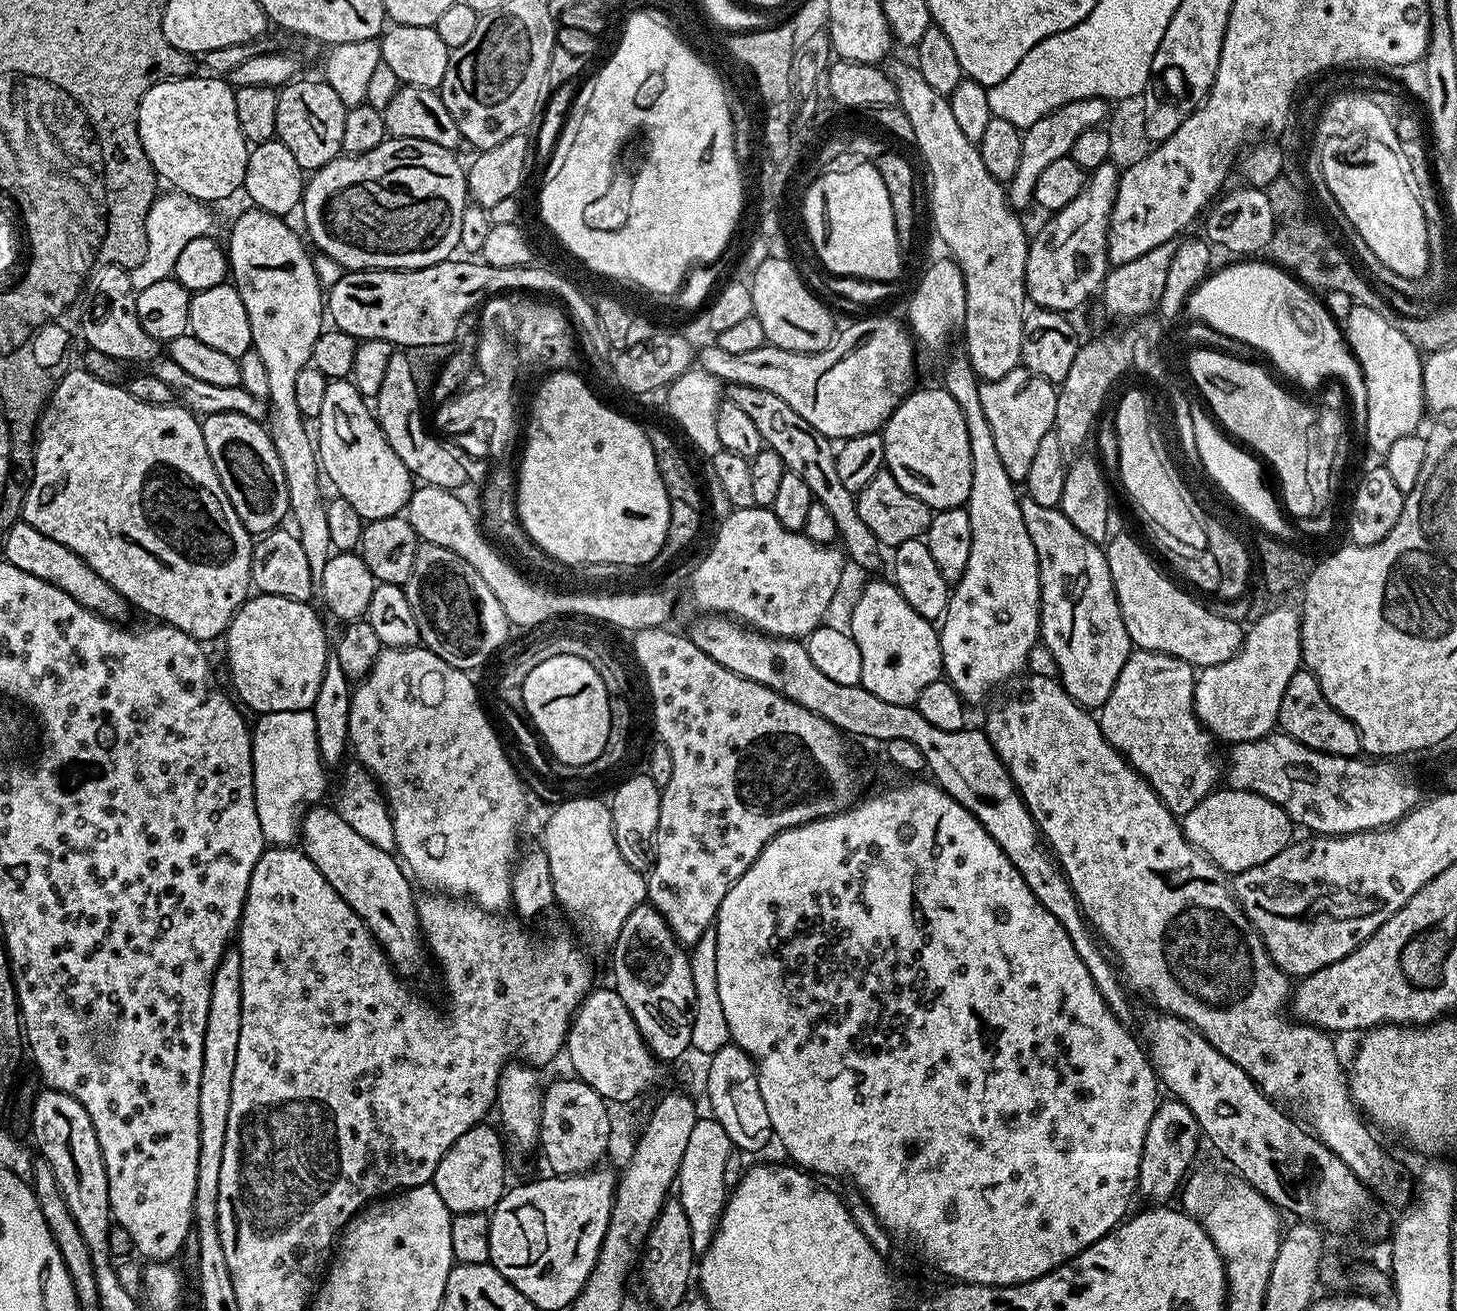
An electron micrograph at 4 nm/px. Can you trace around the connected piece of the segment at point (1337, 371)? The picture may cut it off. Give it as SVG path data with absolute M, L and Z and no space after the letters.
M1271 262L1236 263L1240 264L1232 264L1221 272L1213 271L1208 279L1196 287L1186 305L1187 315L1192 315L1193 321L1208 324L1230 338L1262 350L1268 356L1271 367L1276 367L1282 375L1289 376L1296 384L1320 384L1331 376L1337 376L1344 383L1347 399L1356 396L1356 399L1350 402L1352 408L1358 404L1366 404L1366 382L1360 364L1344 339L1341 325L1332 319L1323 303L1319 299L1315 300L1312 297L1315 295L1295 276Z

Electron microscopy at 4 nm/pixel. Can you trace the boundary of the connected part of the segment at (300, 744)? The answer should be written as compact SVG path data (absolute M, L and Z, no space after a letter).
M310 710L266 712L257 720L260 721L254 724L251 733L258 822L269 845L288 846L297 839L301 809L319 805L324 792L326 765L320 760L318 730L314 730L314 714Z

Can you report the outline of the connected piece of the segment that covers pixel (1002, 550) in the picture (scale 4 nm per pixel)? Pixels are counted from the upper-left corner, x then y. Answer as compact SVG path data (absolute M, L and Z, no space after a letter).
M957 350L944 368L942 387L950 394L950 398L954 398L954 402L958 402L958 410L962 410L962 418L966 418L966 434L970 434L972 477L970 498L966 507L970 518L972 541L970 562L966 562L962 578L955 581L951 589L948 609L944 611L938 631L944 663L943 675L952 683L954 690L958 690L958 694L968 706L982 703L999 684L1012 679L1015 681L1027 669L1028 656L1040 640L1038 554L1034 550L1034 542L1030 542L1030 530L1026 530L1026 522L1022 522L1021 497L1016 496L1017 485L1010 478L1010 474L1006 474L1006 466L1002 466L1002 457L998 455L998 450L994 446L994 433L990 431L990 422L986 422L986 413L982 410L982 398L978 398L981 383L980 377L974 374L974 366L970 366L968 353Z

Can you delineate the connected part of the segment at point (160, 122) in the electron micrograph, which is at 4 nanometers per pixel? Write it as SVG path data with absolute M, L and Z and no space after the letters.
M193 74L178 80L164 80L154 85L140 99L136 129L142 146L161 181L169 180L175 191L183 192L196 202L224 200L244 187L250 145L238 126L238 110L234 110L235 91L227 79Z

